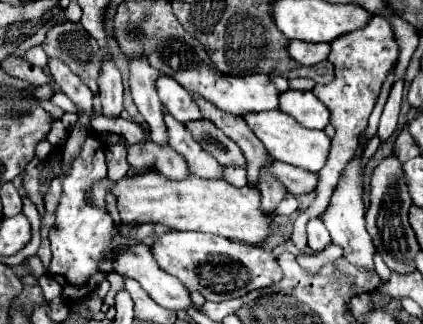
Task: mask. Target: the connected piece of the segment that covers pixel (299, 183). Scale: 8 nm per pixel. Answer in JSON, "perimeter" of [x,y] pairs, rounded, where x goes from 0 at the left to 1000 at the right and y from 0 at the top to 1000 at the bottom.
{"perimeter":[[[643,500],[638,506],[638,531],[648,537],[648,549],[657,549],[676,586],[686,586],[690,599],[719,599],[719,593],[738,593],[752,568],[752,537],[723,531],[714,519],[695,519],[686,506],[671,500]]]}

